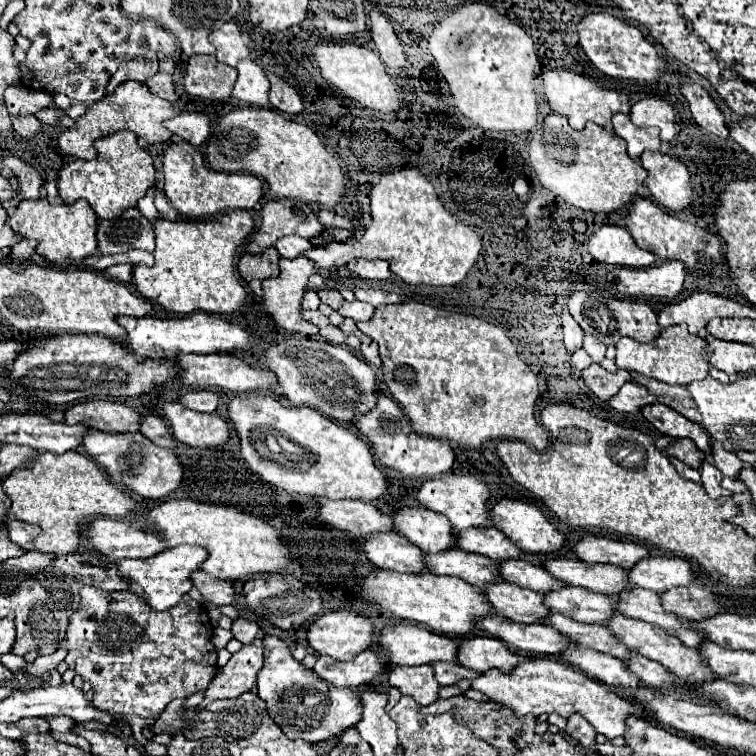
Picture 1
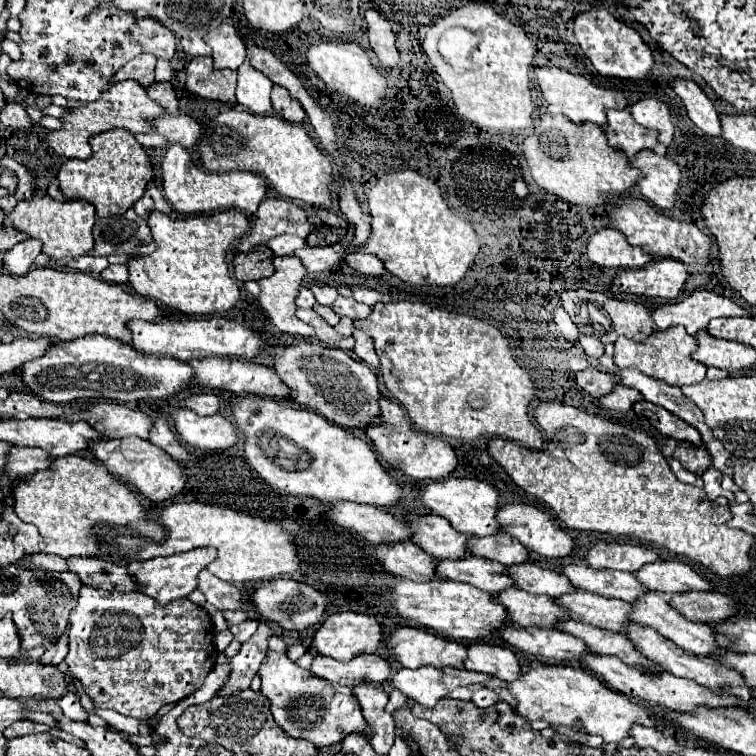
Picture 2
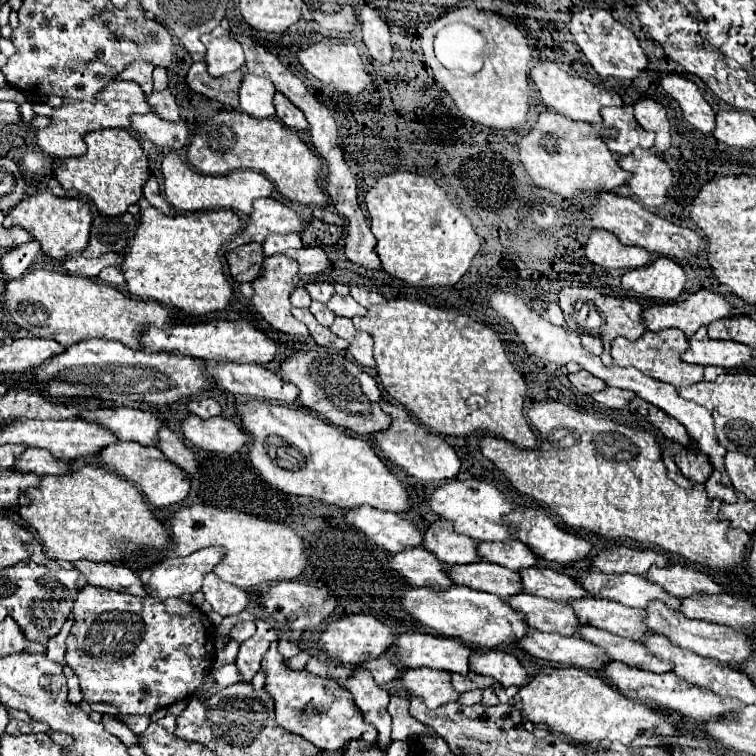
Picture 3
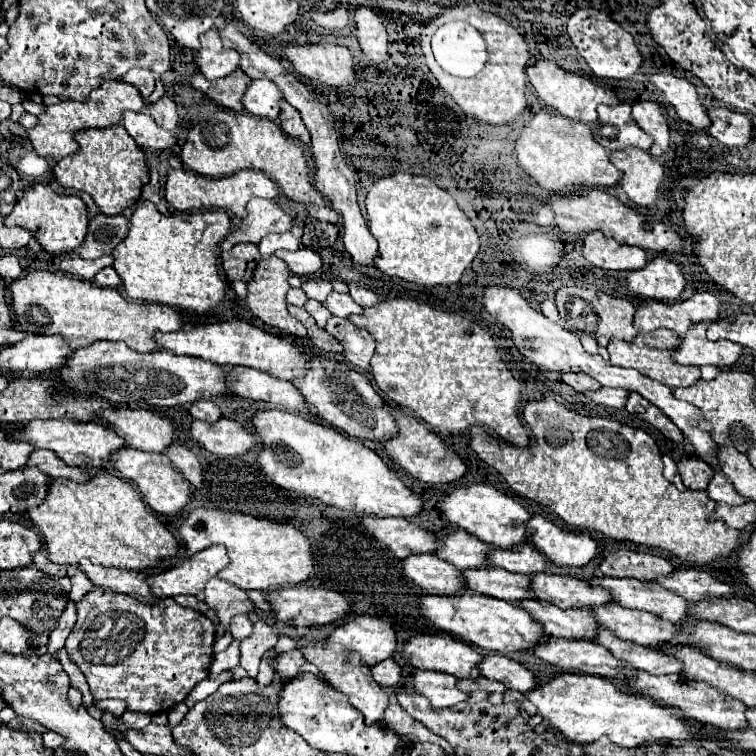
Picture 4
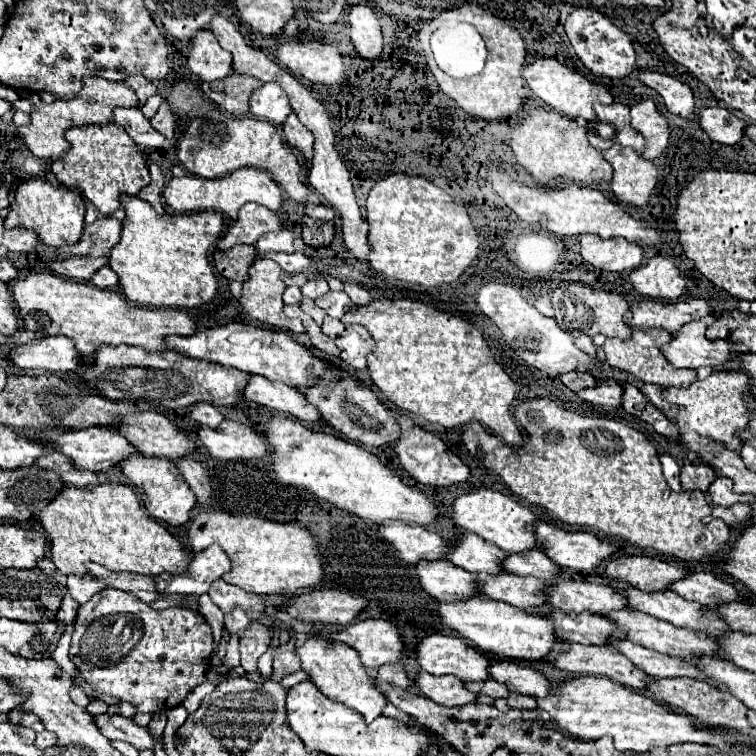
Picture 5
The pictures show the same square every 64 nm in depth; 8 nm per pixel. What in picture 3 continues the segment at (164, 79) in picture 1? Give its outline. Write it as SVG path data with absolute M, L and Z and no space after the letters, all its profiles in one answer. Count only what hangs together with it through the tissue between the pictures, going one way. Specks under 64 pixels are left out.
M164 88L160 92L152 92L148 94L148 102L152 104L154 112L158 116L162 116L164 120L178 120L180 112L178 112L178 104L174 94L170 92L170 88Z

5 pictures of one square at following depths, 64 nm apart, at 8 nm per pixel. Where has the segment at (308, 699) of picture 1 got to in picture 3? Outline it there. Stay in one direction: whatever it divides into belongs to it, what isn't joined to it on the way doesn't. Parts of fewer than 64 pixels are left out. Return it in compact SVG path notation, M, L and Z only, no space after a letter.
M272 642L264 660L262 672L266 674L264 690L274 698L276 724L284 730L298 734L320 750L340 750L352 738L362 738L370 744L376 742L376 728L364 722L362 712L356 708L352 694L332 680L324 680L306 672L292 670L278 652L278 642Z

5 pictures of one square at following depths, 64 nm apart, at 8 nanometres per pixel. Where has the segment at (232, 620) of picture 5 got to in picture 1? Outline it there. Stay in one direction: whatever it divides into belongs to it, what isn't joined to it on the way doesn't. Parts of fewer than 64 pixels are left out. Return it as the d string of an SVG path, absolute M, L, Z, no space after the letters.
M238 618L234 624L232 624L232 634L236 640L240 640L242 644L252 644L256 640L256 634L258 634L258 624L252 622L252 620L244 620L244 618Z

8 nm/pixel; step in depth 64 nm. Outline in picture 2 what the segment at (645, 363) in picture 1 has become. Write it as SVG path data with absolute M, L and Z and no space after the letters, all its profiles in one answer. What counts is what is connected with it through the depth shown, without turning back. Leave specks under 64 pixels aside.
M672 326L662 332L654 332L646 342L634 342L628 338L618 338L614 342L614 362L618 368L636 368L646 376L664 380L670 386L696 384L706 378L706 364L700 364L692 358L698 342L682 326Z

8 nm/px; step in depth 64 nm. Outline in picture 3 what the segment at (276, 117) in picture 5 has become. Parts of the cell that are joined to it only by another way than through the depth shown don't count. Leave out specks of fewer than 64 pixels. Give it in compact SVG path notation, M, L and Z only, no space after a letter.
M242 66L242 70L244 78L240 84L240 108L254 118L272 118L274 116L272 96L276 92L272 80L250 74L246 66Z

